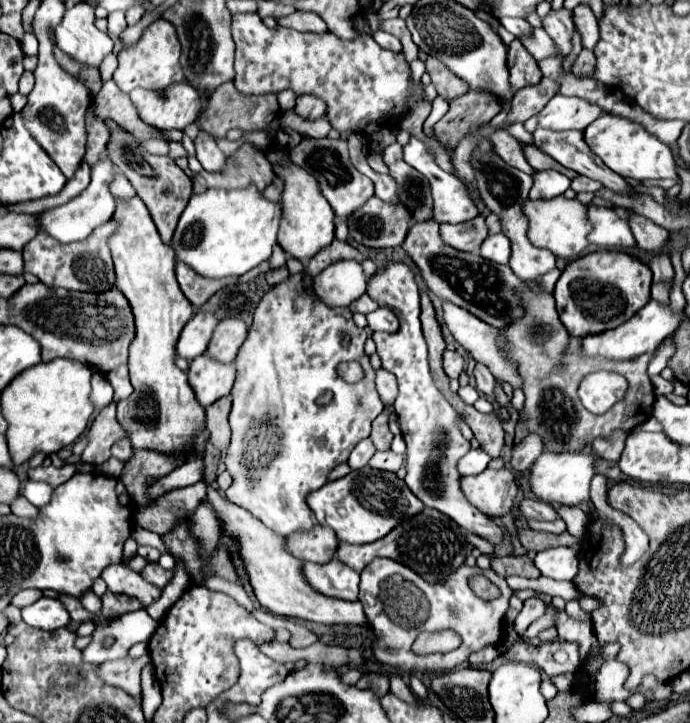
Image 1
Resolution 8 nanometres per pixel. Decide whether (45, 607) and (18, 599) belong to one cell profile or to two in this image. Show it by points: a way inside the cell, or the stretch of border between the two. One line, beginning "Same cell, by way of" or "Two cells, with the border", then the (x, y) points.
Two cells, with the border (21, 609), (26, 608), (26, 606), (32, 606), (34, 602), (37, 602), (38, 600), (40, 600), (40, 598), (42, 598), (42, 596), (44, 596)

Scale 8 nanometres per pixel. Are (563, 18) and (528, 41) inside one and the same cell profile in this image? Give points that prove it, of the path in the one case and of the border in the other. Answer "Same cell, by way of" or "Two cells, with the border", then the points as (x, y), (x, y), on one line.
Two cells, with the border (541, 27), (545, 30), (545, 33), (548, 33), (548, 36), (552, 38), (553, 45), (557, 48), (557, 53), (560, 53), (562, 56)

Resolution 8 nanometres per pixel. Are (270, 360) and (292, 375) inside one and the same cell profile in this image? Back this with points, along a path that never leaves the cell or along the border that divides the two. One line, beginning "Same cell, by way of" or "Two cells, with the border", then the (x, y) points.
Same cell, by way of (271, 346), (277, 358)

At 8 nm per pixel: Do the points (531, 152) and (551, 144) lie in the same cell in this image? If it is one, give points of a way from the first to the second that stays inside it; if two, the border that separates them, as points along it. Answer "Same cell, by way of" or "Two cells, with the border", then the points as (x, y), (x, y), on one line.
Two cells, with the border (534, 145), (542, 152), (548, 154), (548, 156), (551, 156), (558, 164), (564, 165), (579, 175)

